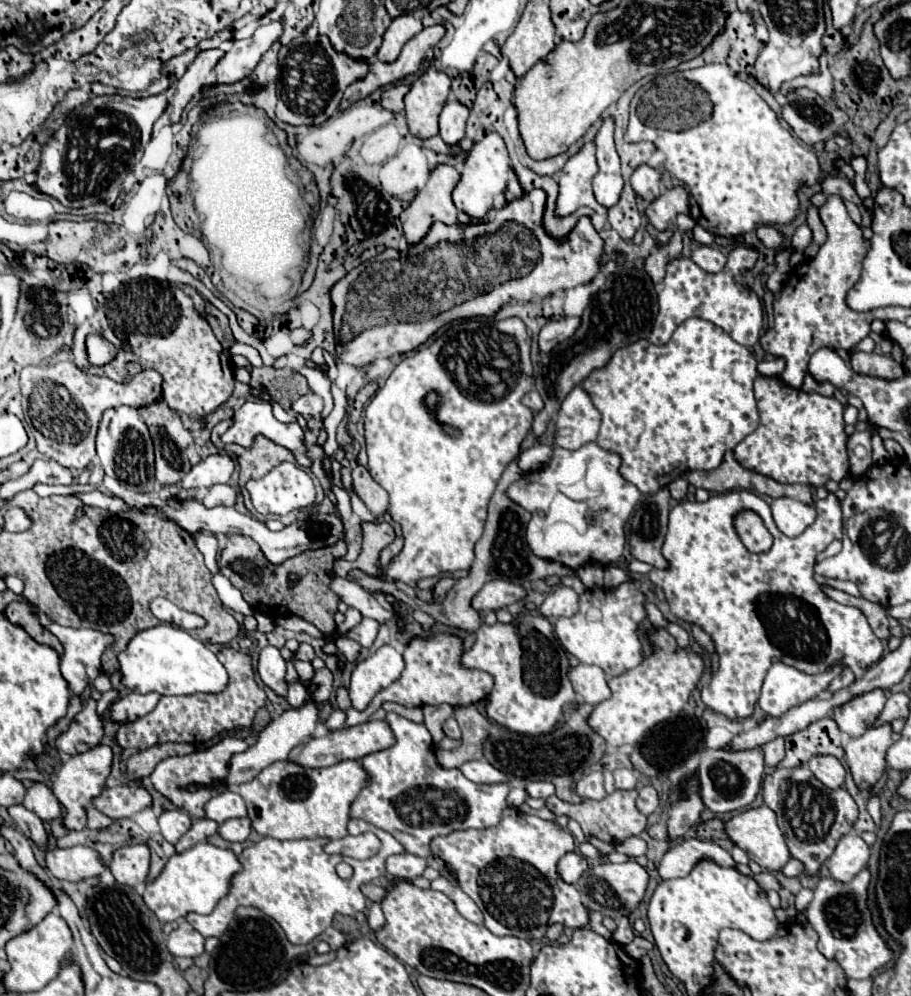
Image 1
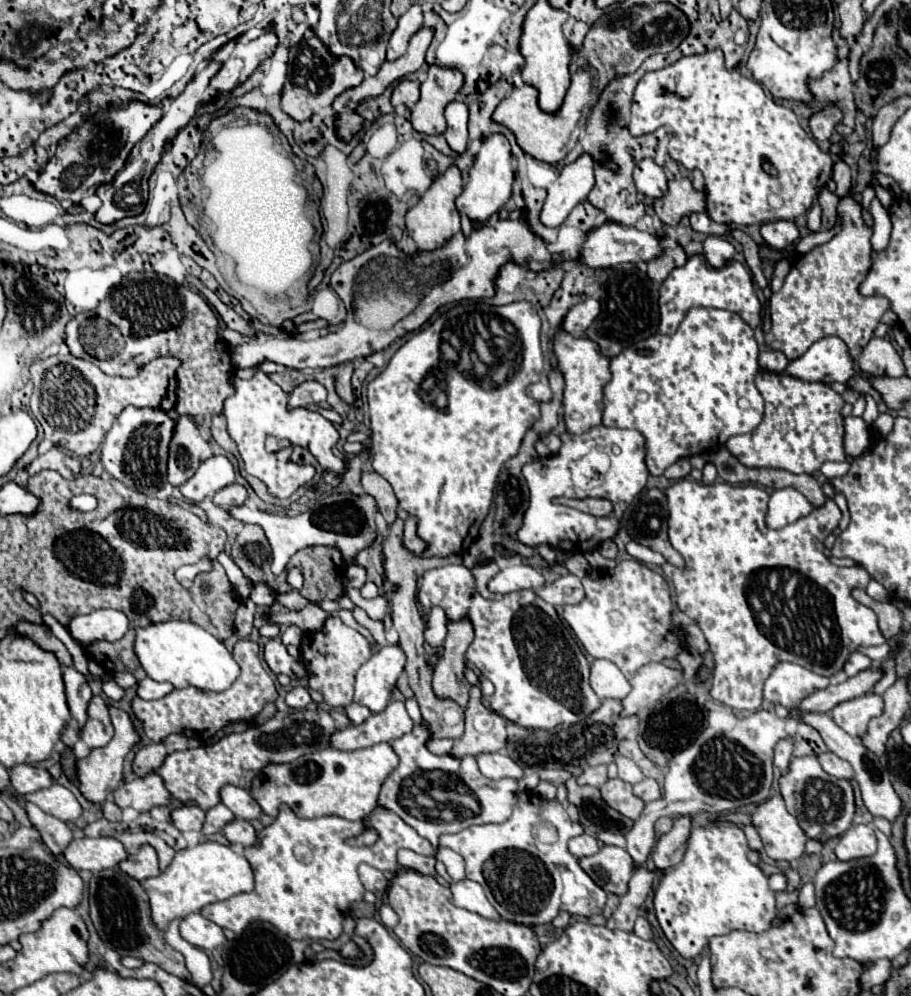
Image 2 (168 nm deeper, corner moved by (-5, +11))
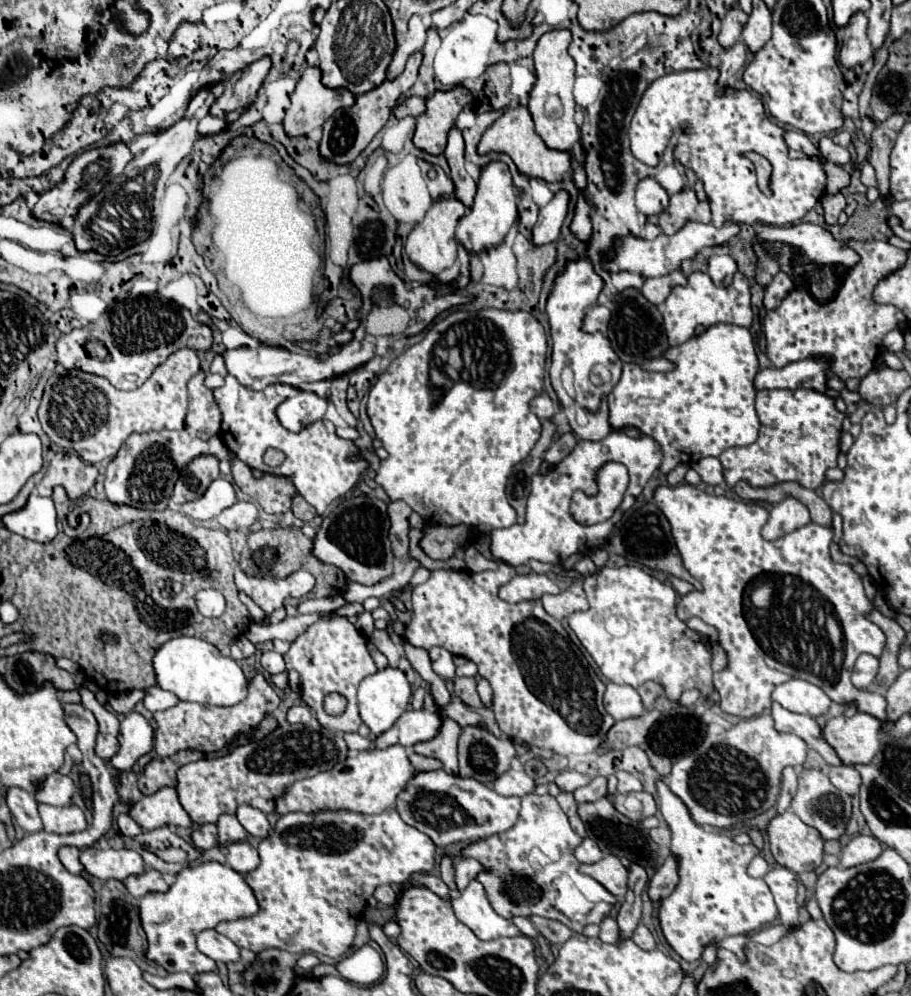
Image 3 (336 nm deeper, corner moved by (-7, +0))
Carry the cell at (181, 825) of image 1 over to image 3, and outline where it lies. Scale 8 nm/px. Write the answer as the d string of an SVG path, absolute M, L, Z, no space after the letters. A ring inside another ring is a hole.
M200 825L192 831L192 841L198 849L210 849L218 845L218 827L216 825Z

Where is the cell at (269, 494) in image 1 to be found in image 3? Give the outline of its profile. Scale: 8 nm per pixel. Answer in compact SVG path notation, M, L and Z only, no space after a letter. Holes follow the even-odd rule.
M226 375L226 383L214 389L214 401L222 411L220 435L224 445L248 467L256 467L270 475L290 477L298 493L310 505L316 507L318 515L322 515L334 499L346 495L358 483L360 475L370 467L370 463L360 457L360 449L352 441L340 439L336 435L334 425L328 419L316 421L304 427L300 433L290 433L288 429L284 429L274 415L276 405L282 403L282 397L274 391L274 387L266 387L262 391L250 391L242 387L232 375ZM270 447L280 449L286 455L284 463L274 469L264 465L263 462L264 453Z

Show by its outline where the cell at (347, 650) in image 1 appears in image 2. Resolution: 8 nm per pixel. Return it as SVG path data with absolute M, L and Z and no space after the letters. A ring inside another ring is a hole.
M330 616L322 630L304 634L300 650L304 666L310 674L310 688L322 692L324 702L332 708L348 706L354 694L354 674L372 656L370 642L358 630L342 624L338 616Z

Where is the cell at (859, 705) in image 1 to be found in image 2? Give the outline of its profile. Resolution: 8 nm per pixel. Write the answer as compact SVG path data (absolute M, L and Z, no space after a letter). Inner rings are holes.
M868 692L860 698L848 700L844 704L838 704L832 710L832 720L850 736L860 738L866 732L868 720L874 716L880 716L884 710L884 700L882 696Z

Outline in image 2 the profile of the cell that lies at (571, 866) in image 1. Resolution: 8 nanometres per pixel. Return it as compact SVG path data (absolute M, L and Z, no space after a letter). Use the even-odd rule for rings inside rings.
M582 834L582 836L576 836L568 842L568 850L580 860L580 858L586 858L586 856L594 856L600 848L598 848L598 840L590 834Z

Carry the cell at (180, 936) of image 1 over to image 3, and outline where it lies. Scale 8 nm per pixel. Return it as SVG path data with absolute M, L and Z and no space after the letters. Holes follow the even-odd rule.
M214 929L202 931L196 937L196 941L198 941L198 949L214 961L222 961L222 963L240 961L240 949L228 937L216 933Z

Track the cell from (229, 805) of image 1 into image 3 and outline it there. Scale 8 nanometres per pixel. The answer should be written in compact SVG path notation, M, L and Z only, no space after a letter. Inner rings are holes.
M240 805L238 811L236 811L236 817L238 817L238 821L242 823L242 827L244 827L250 835L260 837L260 839L268 837L270 821L268 821L268 817L266 817L262 811L258 811L258 809L254 809L254 807L248 807L248 805Z

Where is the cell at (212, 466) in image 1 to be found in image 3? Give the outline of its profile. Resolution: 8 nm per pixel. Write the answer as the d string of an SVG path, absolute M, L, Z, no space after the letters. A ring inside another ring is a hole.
M216 479L212 487L208 487L208 491L200 499L192 503L184 503L180 511L192 519L208 521L208 519L218 517L220 511L232 507L234 503L236 503L234 487L226 479Z

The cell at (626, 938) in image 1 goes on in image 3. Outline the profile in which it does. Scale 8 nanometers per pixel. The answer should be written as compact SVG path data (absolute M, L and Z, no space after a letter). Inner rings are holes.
M606 917L602 923L600 923L600 941L604 943L618 943L618 927L616 927L616 921L612 917Z

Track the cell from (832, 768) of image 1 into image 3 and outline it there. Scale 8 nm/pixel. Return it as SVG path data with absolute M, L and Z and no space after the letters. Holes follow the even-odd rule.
M830 767L830 781L834 787L848 795L856 795L860 789L860 773L854 767Z

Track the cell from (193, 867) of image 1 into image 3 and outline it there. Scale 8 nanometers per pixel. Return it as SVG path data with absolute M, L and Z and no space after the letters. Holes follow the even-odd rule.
M212 861L212 863L200 863L194 867L186 867L184 871L178 873L176 883L166 893L148 893L140 899L140 921L146 933L146 939L148 939L146 957L158 963L160 967L164 967L168 973L174 973L174 971L186 971L190 975L210 973L210 971L218 973L216 961L212 961L210 957L206 957L204 953L196 949L196 935L204 929L214 929L222 921L252 917L256 913L258 913L258 903L256 903L256 897L252 895L252 889L244 881L244 877L236 873L234 869L230 869L228 865L220 865Z

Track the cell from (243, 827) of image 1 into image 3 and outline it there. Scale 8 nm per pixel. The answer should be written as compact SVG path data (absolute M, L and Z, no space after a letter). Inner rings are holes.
M240 841L240 843L228 845L226 863L228 863L234 871L246 875L246 873L254 871L254 869L260 865L260 857L258 857L258 851L256 851L250 843Z

